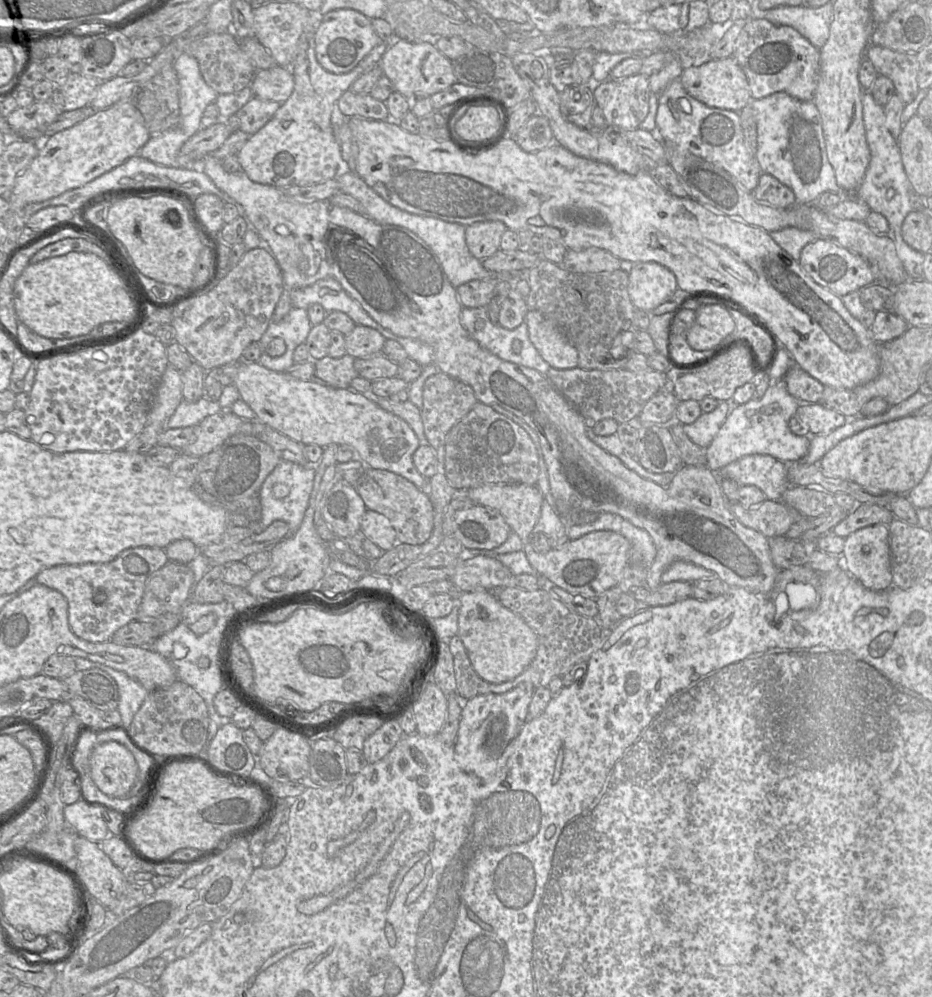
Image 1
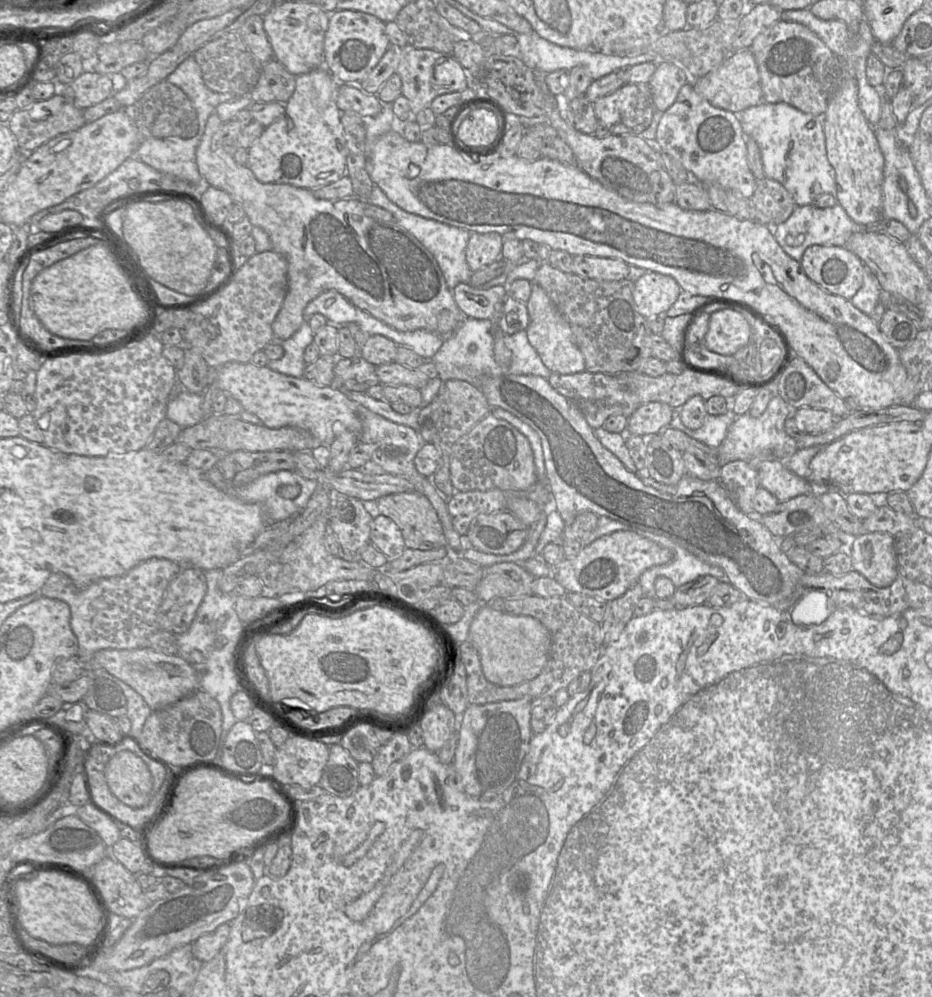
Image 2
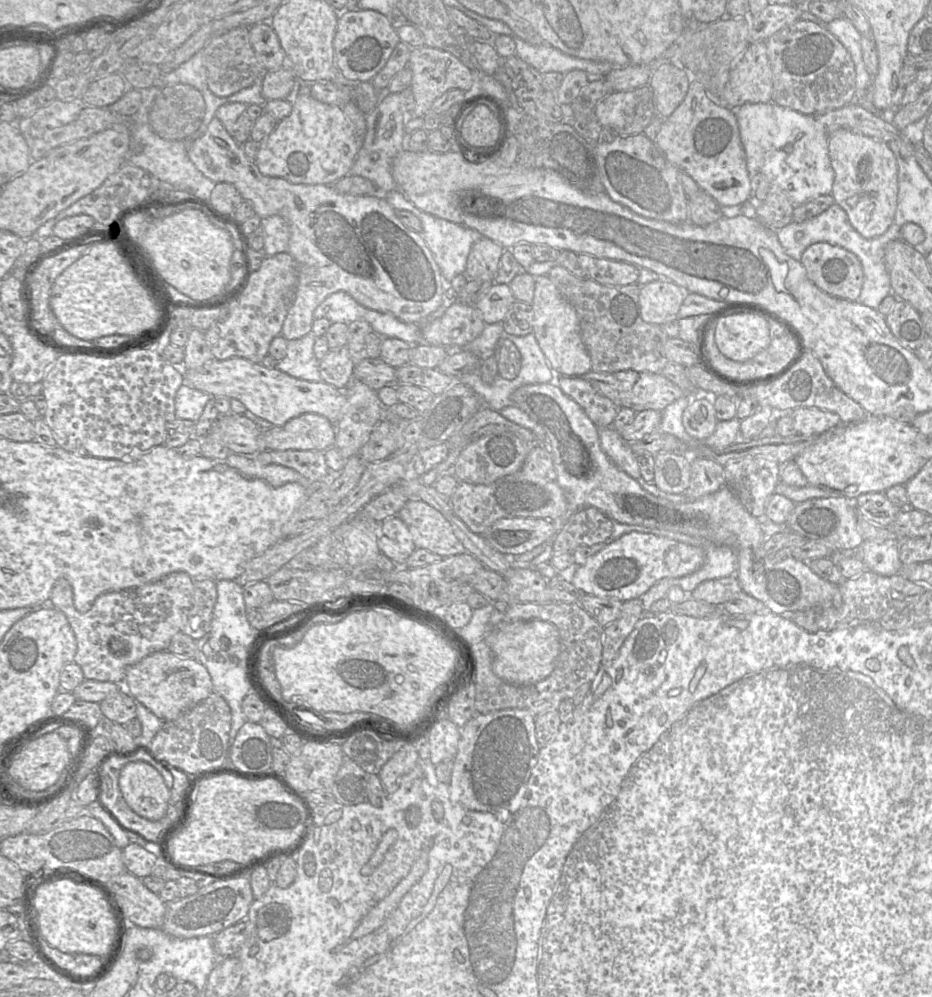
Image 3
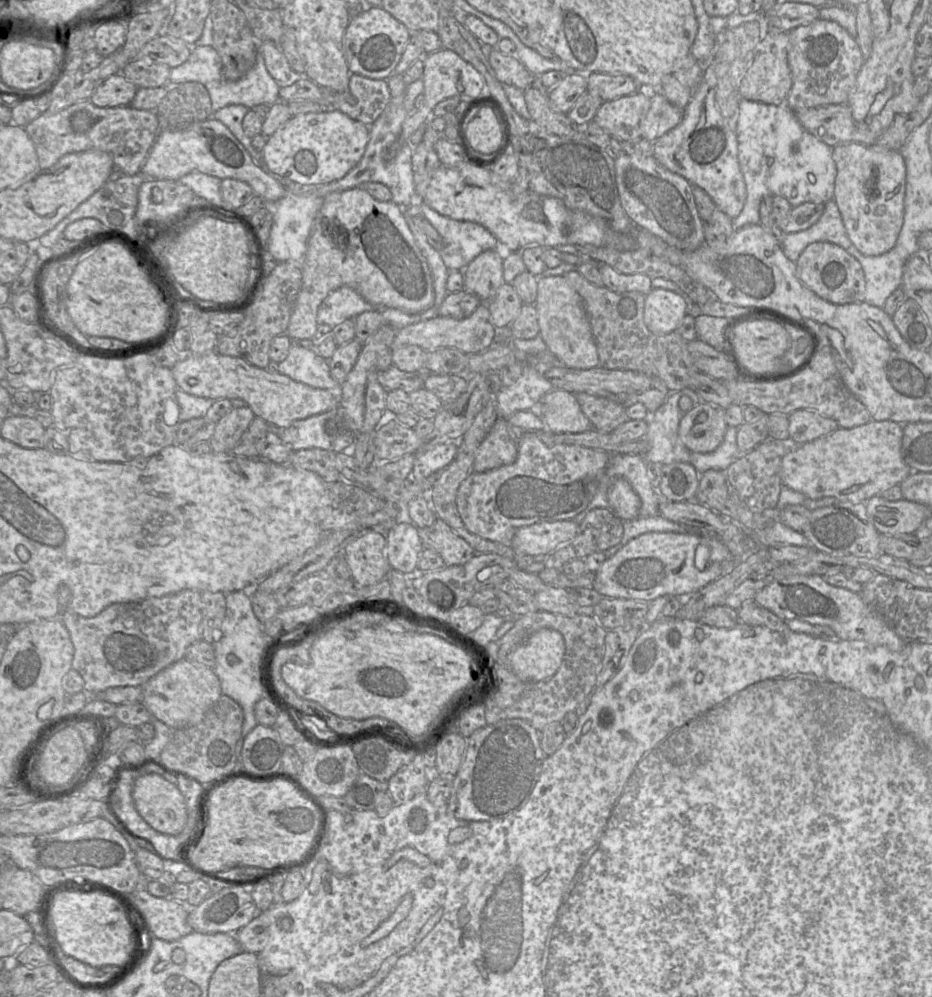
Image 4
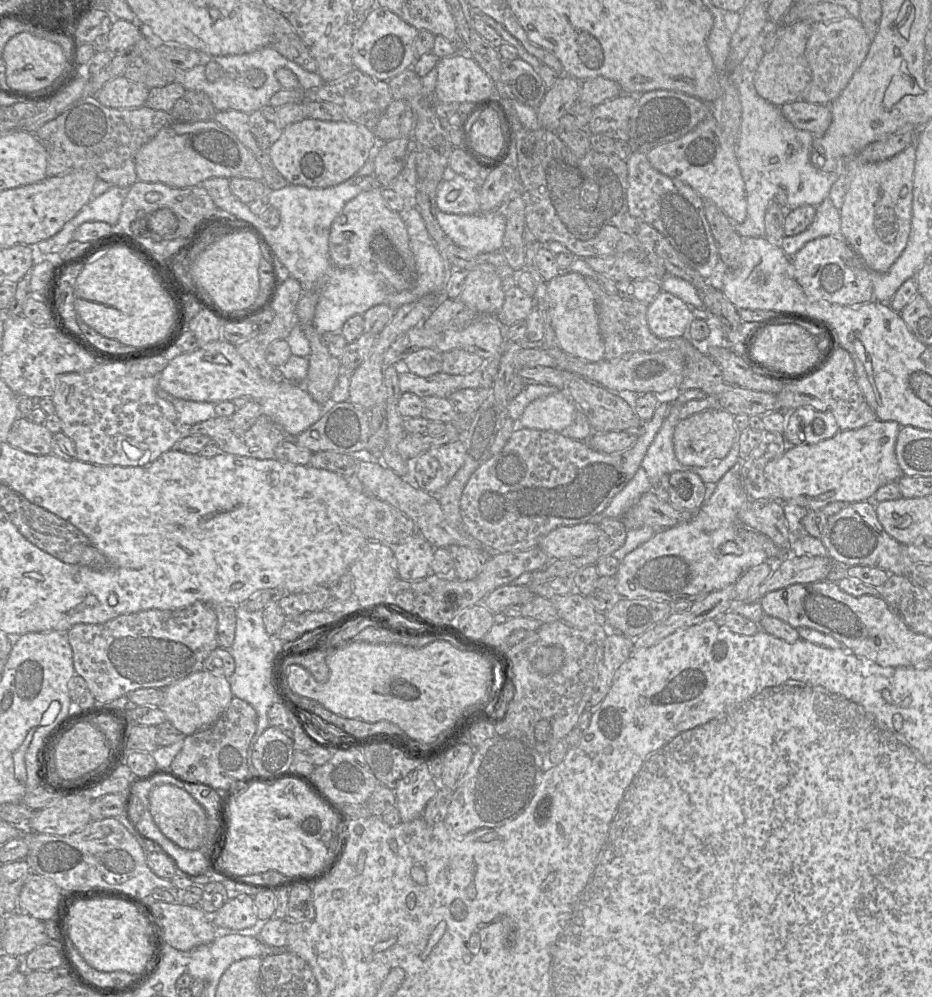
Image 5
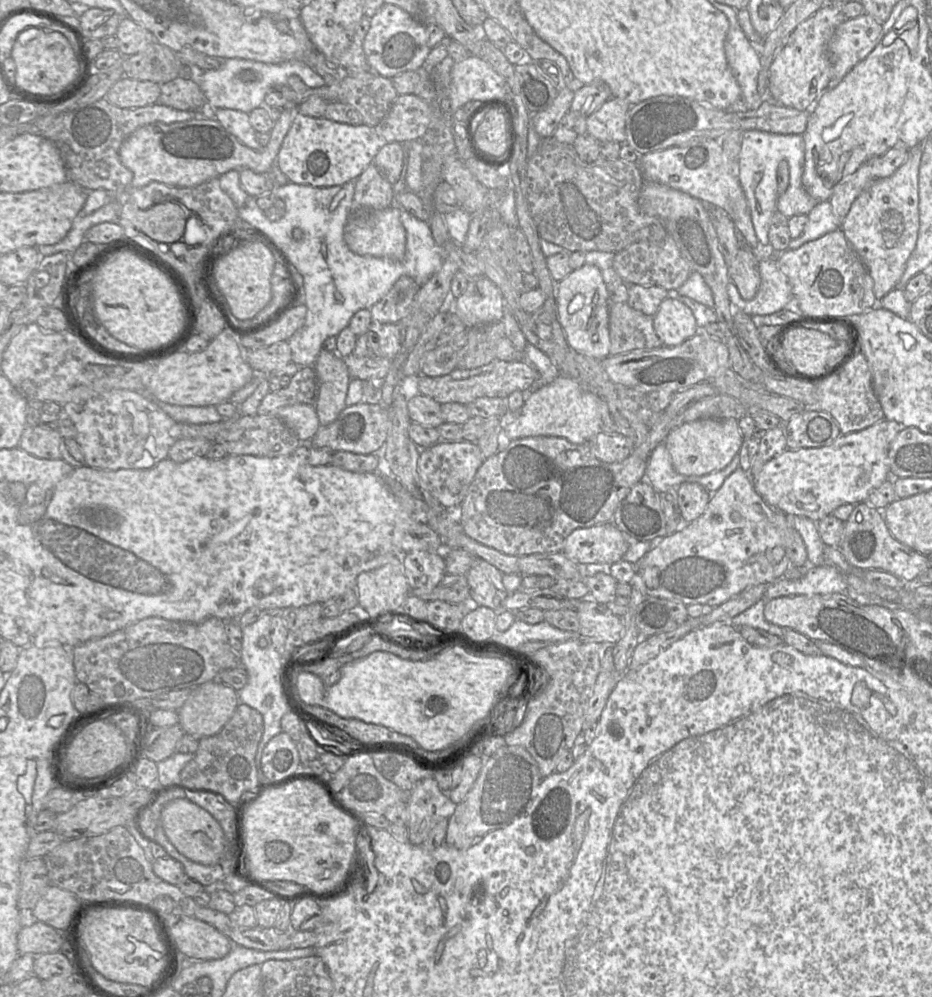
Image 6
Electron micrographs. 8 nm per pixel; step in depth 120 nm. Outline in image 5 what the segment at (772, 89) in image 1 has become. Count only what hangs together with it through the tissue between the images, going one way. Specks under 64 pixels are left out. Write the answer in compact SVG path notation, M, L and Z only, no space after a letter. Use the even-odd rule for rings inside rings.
M848 16L830 22L813 23L805 49L812 77L801 99L809 103L830 105L865 60L872 40L860 19L856 17Z

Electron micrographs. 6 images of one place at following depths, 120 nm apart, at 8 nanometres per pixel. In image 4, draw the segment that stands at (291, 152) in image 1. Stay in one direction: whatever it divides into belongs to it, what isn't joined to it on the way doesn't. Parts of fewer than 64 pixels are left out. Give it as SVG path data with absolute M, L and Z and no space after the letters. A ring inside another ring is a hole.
M336 109L291 117L267 138L262 150L273 173L299 184L325 184L343 178L361 160L370 139L369 126Z

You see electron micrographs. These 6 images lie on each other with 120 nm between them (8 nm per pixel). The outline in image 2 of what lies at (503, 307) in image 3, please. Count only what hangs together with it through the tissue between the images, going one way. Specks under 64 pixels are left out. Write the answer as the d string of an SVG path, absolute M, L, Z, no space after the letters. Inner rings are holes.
M464 282L457 284L452 293L464 317L475 319L490 319L496 306L503 303L508 296L504 285L482 289Z

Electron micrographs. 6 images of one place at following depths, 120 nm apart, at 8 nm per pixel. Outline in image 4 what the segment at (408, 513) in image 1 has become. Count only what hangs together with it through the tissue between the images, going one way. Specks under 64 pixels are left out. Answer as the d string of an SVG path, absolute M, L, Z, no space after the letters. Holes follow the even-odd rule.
M438 517L431 526L417 530L424 548L437 552L445 566L465 564L475 555L474 549Z

